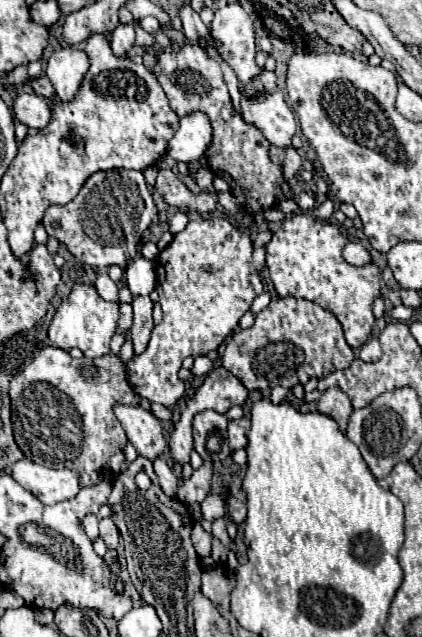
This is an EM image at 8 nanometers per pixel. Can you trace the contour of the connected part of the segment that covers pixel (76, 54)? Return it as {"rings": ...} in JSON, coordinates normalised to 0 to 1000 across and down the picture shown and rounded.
{"rings":[[[156,72],[123,82],[109,100],[109,116],[133,138],[142,157],[171,157],[199,116],[209,113],[209,88],[199,78]]]}

